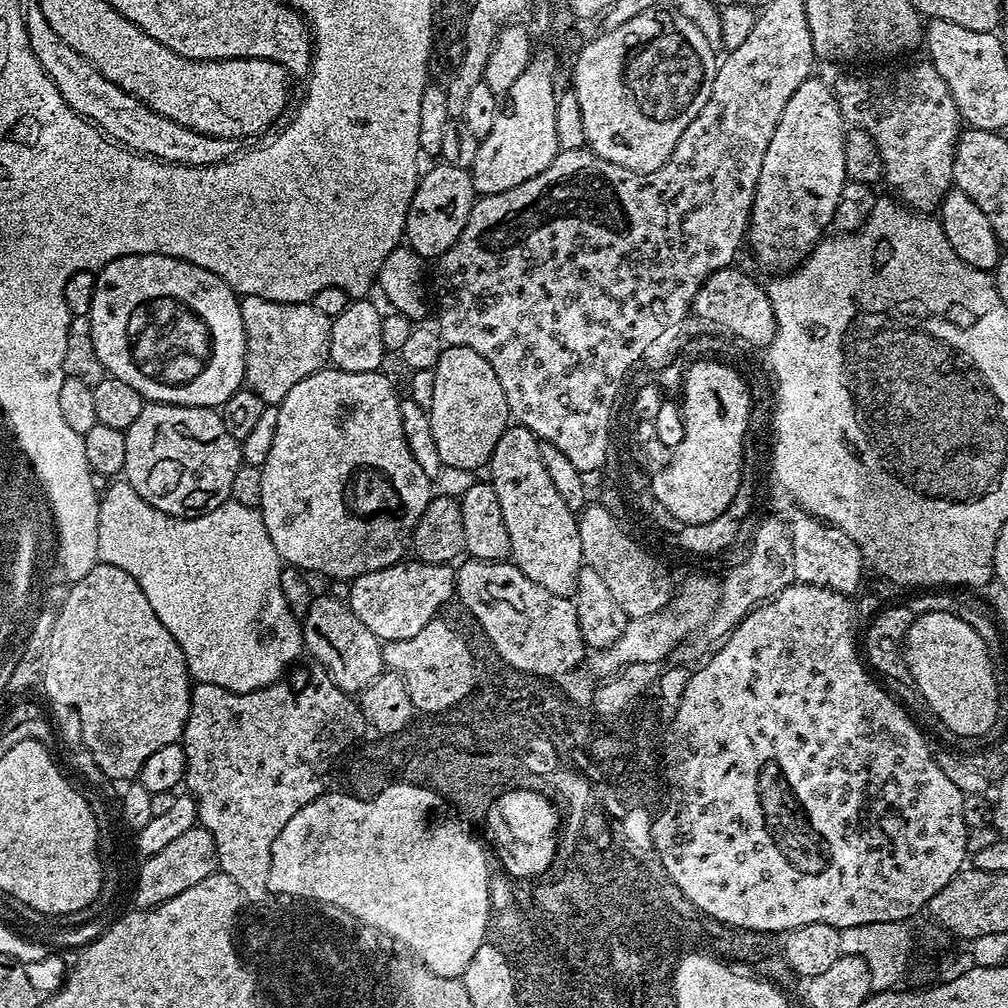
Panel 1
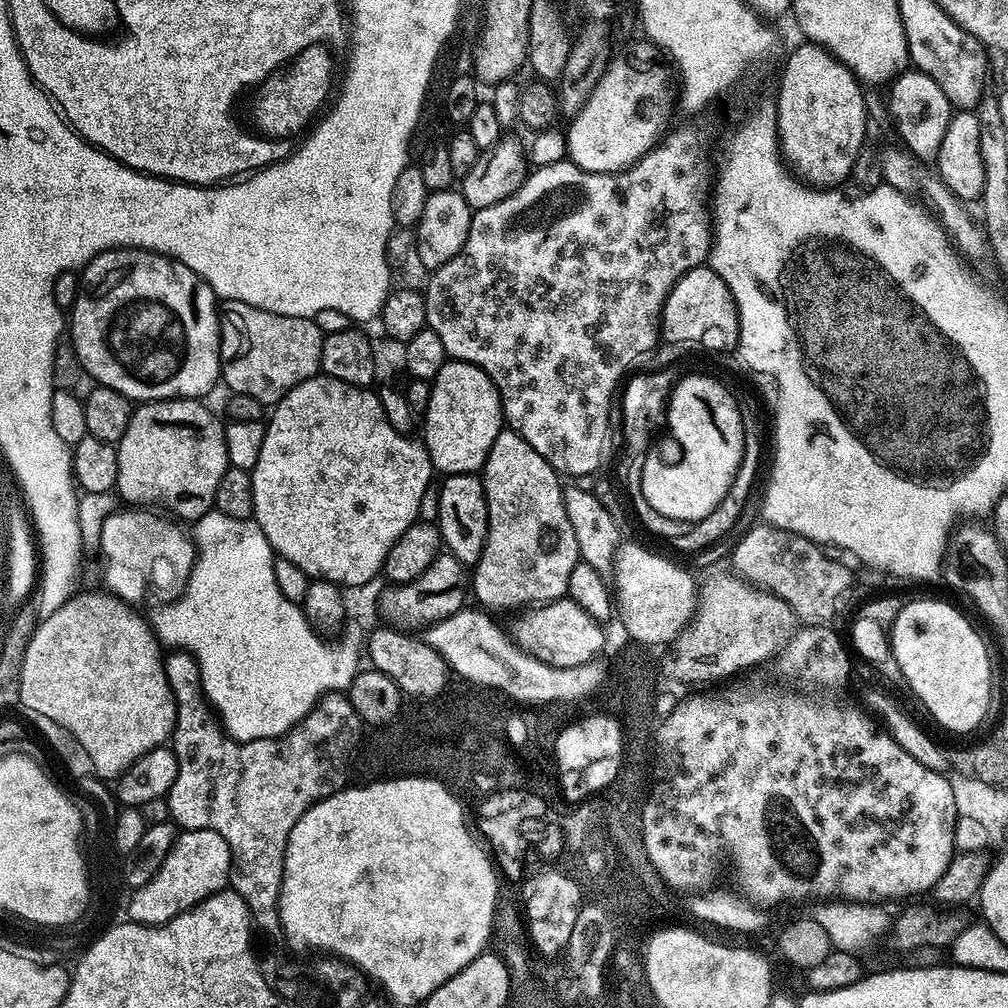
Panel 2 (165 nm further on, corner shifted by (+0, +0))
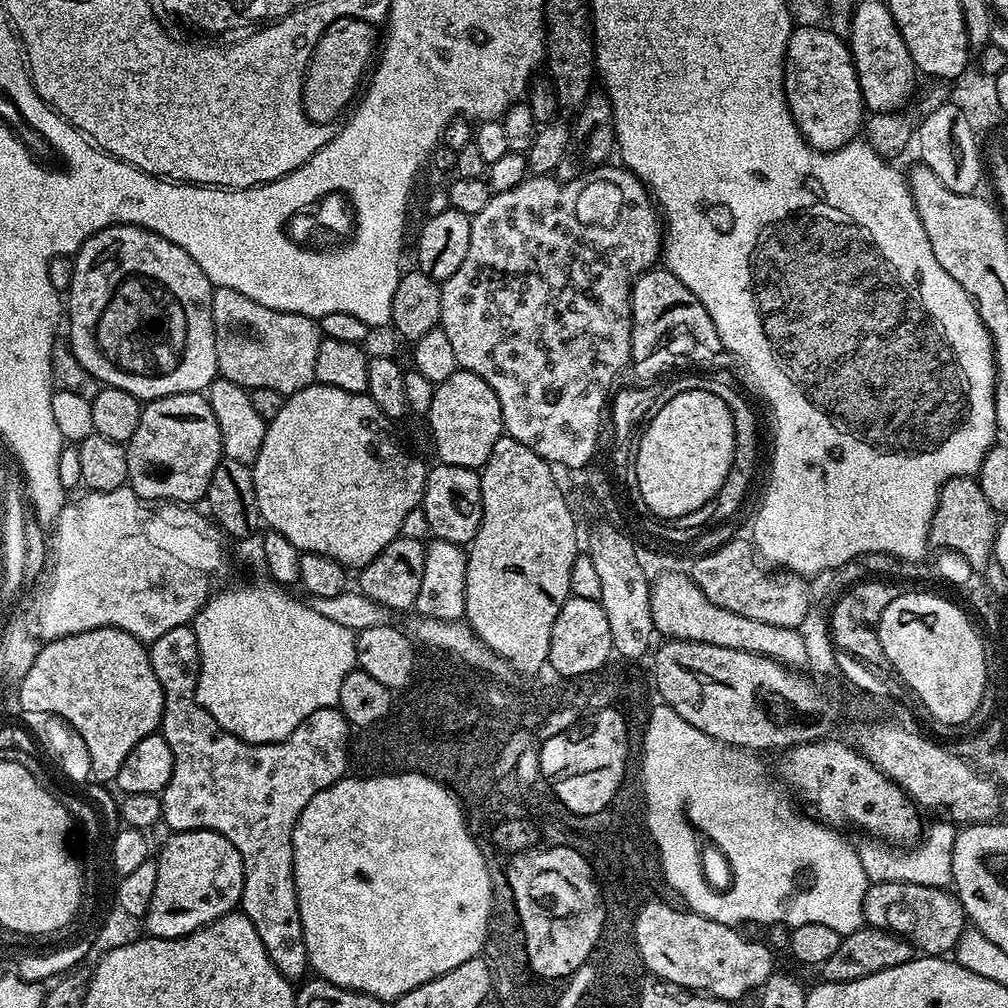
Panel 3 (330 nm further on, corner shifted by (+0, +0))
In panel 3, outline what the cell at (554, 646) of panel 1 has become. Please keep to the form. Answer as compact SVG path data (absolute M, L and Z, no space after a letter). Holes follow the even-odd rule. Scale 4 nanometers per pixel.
M569 595L552 627L552 645L548 651L548 664L560 676L579 678L587 672L599 673L613 655L610 625L606 623L606 610L599 600Z

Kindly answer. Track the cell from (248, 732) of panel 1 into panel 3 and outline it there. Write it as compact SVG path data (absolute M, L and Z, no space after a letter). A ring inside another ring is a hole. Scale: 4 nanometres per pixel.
M183 624L174 630L166 630L162 638L151 641L148 657L154 666L154 674L158 674L158 686L162 686L164 695L159 731L174 754L174 774L170 774L170 782L162 793L163 823L168 823L173 833L194 832L198 828L217 832L236 847L244 863L244 889L239 911L250 918L254 930L258 930L258 938L262 938L262 946L266 946L266 954L270 962L274 962L278 974L290 982L303 981L310 969L296 897L292 835L306 802L310 802L314 794L331 788L340 774L344 748L348 744L348 720L336 706L314 710L314 714L310 714L310 718L301 722L284 740L276 744L248 744L221 730L218 722L214 722L208 711L196 701L200 651L192 627Z

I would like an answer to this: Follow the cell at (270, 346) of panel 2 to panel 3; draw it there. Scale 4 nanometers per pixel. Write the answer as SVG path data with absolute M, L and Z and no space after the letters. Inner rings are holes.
M216 288L212 327L216 330L216 366L223 379L249 390L278 390L286 398L315 381L314 362L322 333L313 317L270 310L234 290Z

